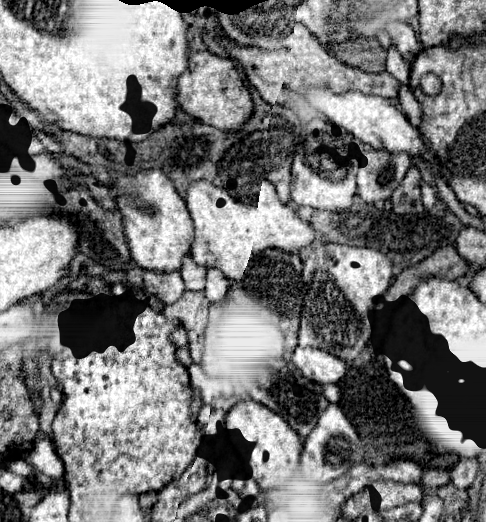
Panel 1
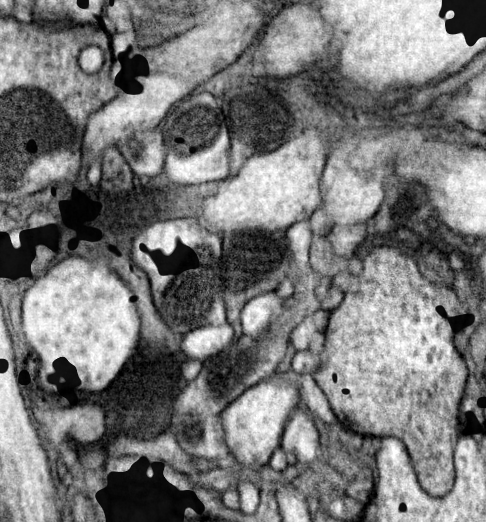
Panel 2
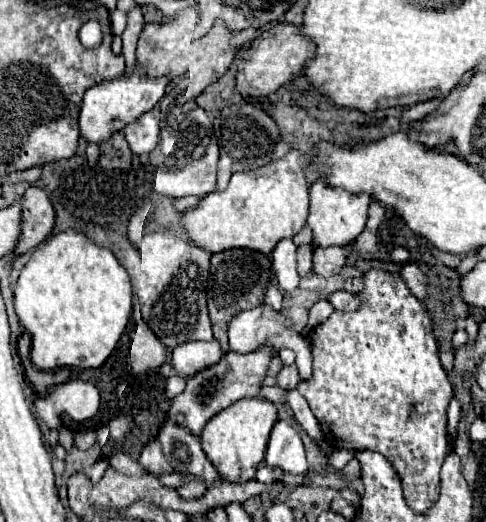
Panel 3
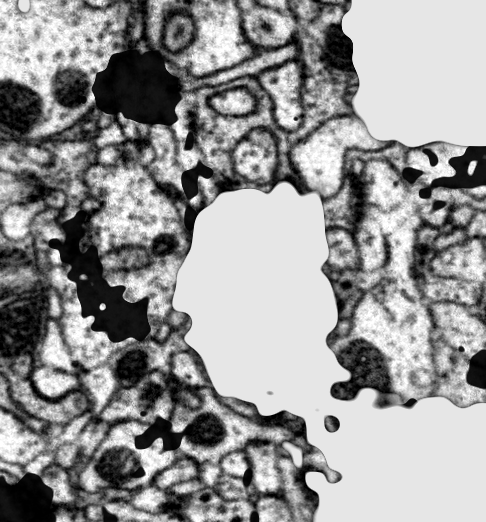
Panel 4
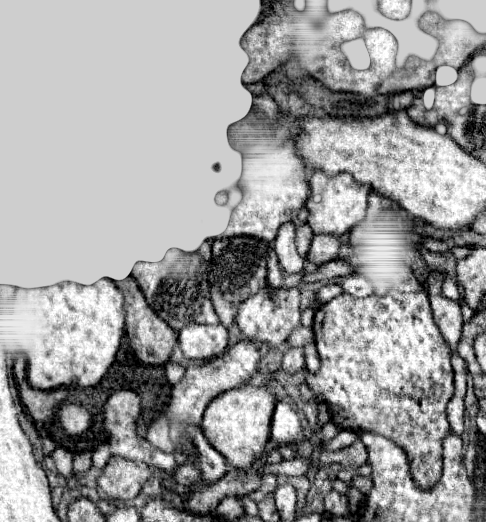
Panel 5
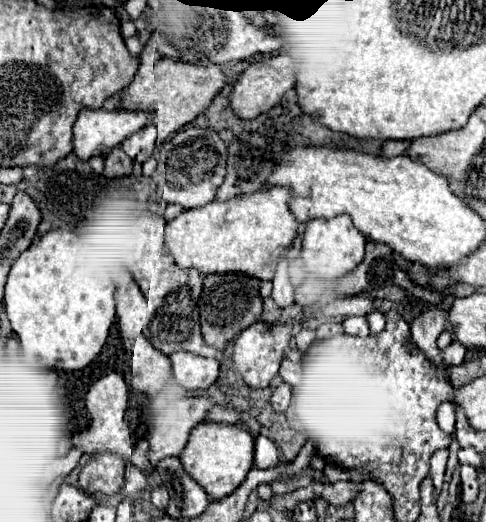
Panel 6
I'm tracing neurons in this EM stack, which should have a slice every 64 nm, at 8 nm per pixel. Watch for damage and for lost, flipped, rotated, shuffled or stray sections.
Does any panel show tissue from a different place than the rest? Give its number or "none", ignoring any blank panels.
4

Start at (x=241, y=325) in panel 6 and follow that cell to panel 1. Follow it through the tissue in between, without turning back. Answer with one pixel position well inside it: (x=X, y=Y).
(x=276, y=296)

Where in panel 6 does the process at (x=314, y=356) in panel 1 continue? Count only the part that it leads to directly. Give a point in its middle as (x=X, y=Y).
(x=191, y=372)

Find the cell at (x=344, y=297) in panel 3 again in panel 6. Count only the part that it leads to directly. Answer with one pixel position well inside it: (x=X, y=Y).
(x=357, y=327)

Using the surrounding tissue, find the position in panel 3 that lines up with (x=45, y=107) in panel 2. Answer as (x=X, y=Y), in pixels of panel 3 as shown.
(x=44, y=82)

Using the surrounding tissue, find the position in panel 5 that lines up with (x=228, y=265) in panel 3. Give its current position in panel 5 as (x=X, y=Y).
(x=232, y=247)

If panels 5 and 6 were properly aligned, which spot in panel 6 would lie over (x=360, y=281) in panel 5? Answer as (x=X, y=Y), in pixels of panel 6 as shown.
(x=354, y=321)

